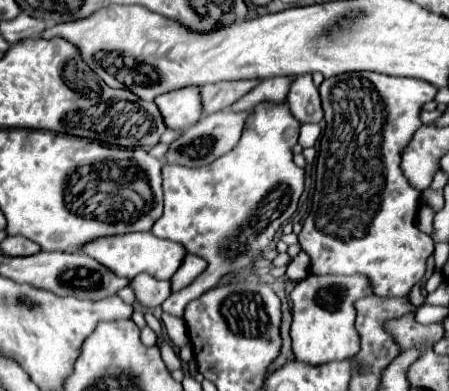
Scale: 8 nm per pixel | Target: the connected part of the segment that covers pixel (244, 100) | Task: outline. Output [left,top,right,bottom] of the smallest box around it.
[228,76,290,112]

